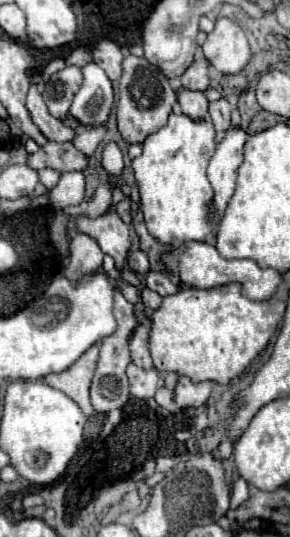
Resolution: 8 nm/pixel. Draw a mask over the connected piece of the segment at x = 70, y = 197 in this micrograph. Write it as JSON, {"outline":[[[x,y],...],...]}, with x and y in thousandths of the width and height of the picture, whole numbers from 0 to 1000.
{"outline":[[[228,320],[207,328],[200,346],[172,358],[172,380],[200,391],[269,384],[297,365],[297,335],[283,320]]]}

